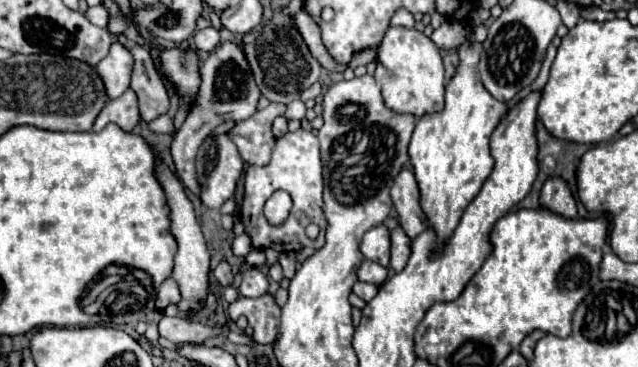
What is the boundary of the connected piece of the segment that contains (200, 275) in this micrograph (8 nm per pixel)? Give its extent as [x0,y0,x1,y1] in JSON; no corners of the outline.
[155,157,209,317]

